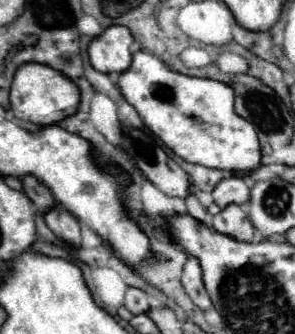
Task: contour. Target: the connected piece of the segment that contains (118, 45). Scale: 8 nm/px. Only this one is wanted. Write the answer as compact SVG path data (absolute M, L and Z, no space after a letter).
M121 25L107 27L87 47L93 69L101 73L111 73L111 71L123 73L125 69L129 69L131 43L133 43L133 37L127 27L121 27Z

